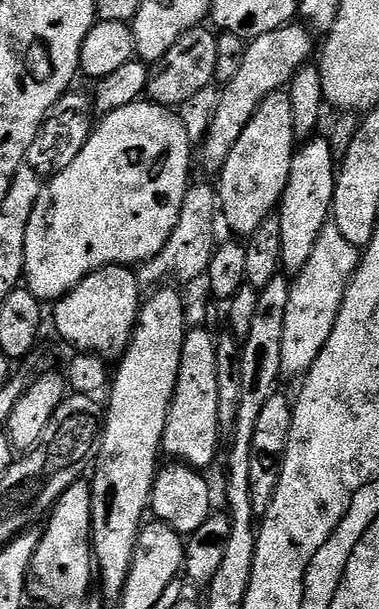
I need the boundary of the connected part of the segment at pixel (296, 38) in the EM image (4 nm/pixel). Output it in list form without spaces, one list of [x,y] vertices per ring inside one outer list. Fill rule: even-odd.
[[[300,23],[284,25],[278,31],[260,35],[245,48],[241,70],[234,78],[223,84],[219,92],[217,107],[209,123],[209,129],[198,147],[198,169],[204,173],[219,174],[226,159],[238,141],[246,123],[256,114],[257,107],[272,93],[283,90],[300,68],[305,66],[312,49],[313,36]]]

